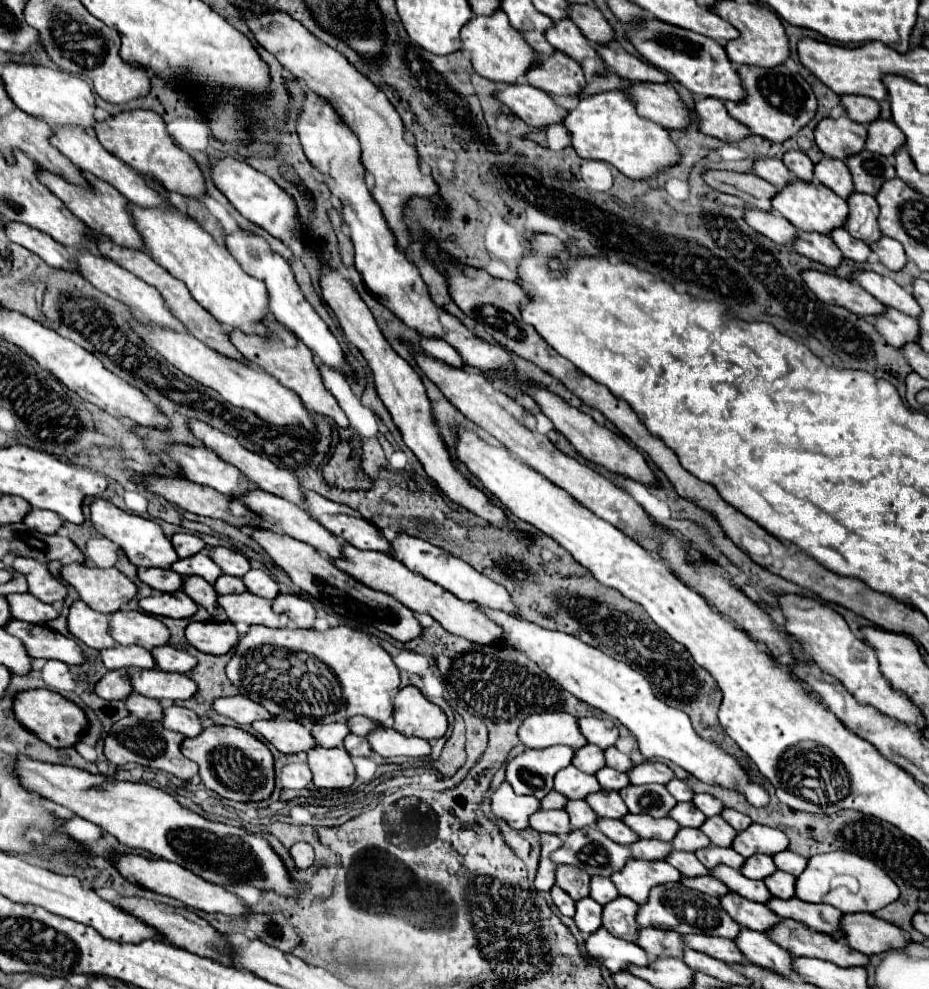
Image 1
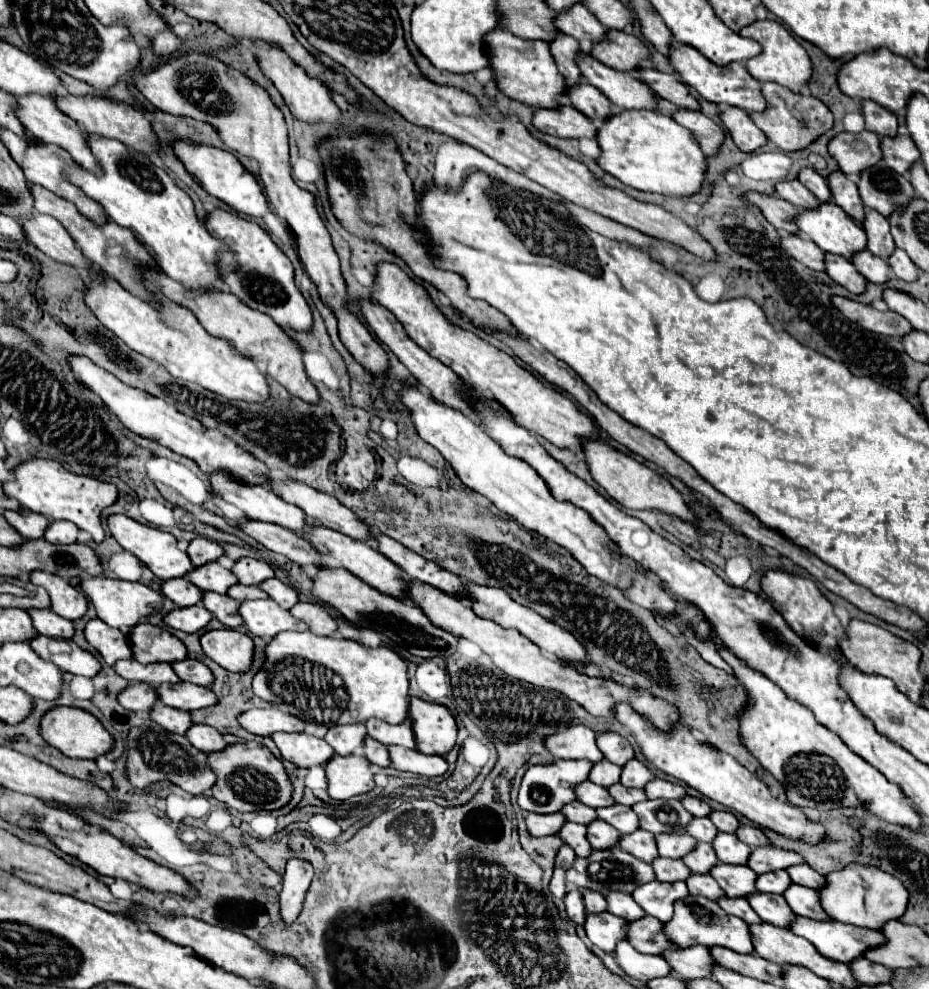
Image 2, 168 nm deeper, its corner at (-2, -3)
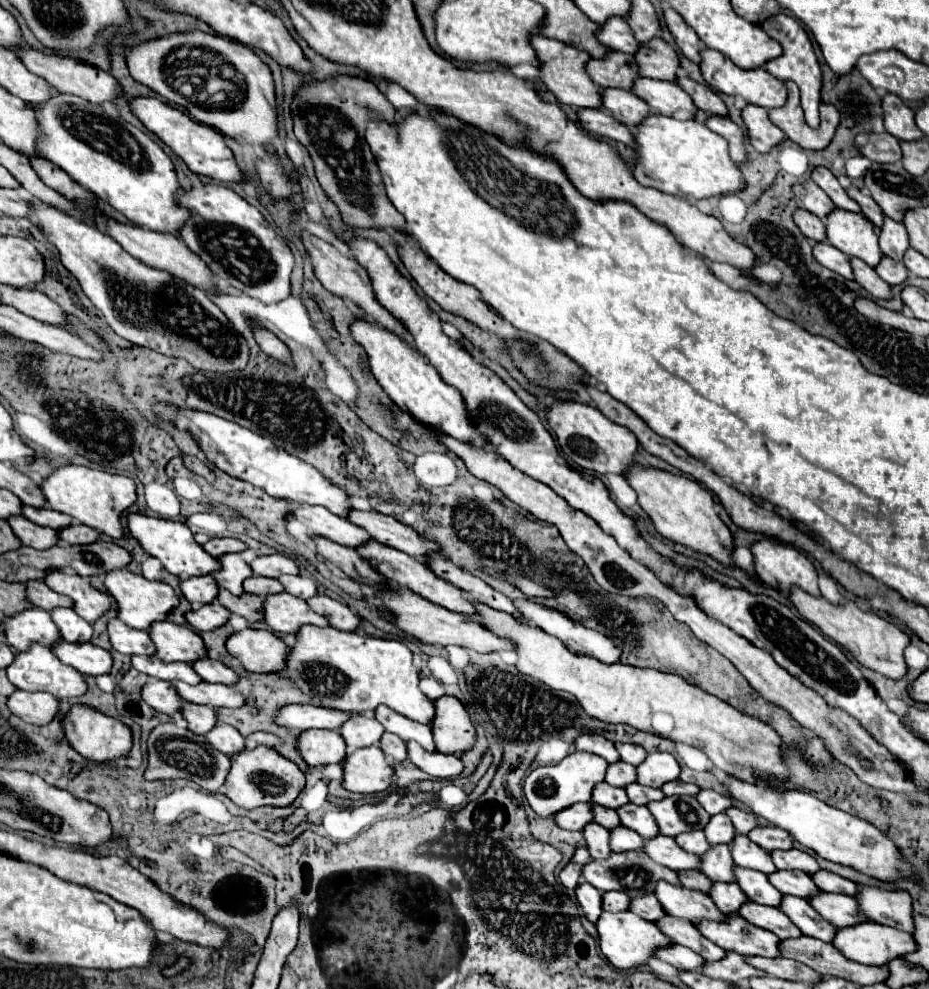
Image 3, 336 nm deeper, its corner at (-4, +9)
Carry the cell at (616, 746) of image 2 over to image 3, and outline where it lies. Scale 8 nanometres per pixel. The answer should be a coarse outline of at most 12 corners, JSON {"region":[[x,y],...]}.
{"region":[[615,744],[621,760],[639,766],[647,758],[645,748]]}

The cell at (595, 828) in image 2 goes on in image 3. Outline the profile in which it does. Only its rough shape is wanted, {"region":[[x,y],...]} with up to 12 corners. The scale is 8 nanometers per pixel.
{"region":[[625,826],[611,830],[613,852],[643,850],[643,838]]}

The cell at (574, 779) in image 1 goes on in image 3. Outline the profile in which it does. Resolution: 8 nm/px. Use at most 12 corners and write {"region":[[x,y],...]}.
{"region":[[601,782],[593,790],[593,802],[617,810],[629,798],[623,788]]}

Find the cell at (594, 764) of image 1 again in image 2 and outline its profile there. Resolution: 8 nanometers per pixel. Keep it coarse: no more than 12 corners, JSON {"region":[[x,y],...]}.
{"region":[[609,760],[593,764],[589,780],[609,788],[619,782],[621,766]]}

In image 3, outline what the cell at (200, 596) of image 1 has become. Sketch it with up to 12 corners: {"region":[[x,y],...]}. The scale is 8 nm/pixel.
{"region":[[219,590],[217,600],[247,622],[263,620],[265,598],[233,596]]}

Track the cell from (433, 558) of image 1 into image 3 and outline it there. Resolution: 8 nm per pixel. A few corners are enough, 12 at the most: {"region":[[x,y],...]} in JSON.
{"region":[[529,600],[525,620],[559,638],[573,654],[615,664],[623,650],[597,630]]}

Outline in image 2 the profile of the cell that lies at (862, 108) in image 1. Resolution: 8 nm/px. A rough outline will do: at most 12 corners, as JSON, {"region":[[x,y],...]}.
{"region":[[863,102],[865,130],[881,138],[897,134],[895,114]]}

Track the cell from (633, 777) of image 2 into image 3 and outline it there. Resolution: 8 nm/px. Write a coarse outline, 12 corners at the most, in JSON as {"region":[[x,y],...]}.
{"region":[[667,752],[649,754],[637,768],[639,784],[661,788],[681,774]]}

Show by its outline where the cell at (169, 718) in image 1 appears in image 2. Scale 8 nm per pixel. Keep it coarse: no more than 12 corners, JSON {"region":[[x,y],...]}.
{"region":[[193,724],[187,738],[201,752],[227,746],[223,736],[207,724]]}

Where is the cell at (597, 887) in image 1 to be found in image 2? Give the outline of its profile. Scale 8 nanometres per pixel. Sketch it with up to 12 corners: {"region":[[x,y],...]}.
{"region":[[621,892],[605,894],[607,910],[625,920],[645,916],[641,906]]}

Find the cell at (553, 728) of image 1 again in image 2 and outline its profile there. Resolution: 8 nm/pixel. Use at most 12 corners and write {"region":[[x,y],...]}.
{"region":[[567,726],[545,736],[543,744],[555,758],[603,760],[595,732]]}

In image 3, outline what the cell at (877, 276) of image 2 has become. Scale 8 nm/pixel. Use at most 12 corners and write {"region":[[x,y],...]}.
{"region":[[887,258],[875,268],[891,286],[903,284],[909,270],[903,262]]}

